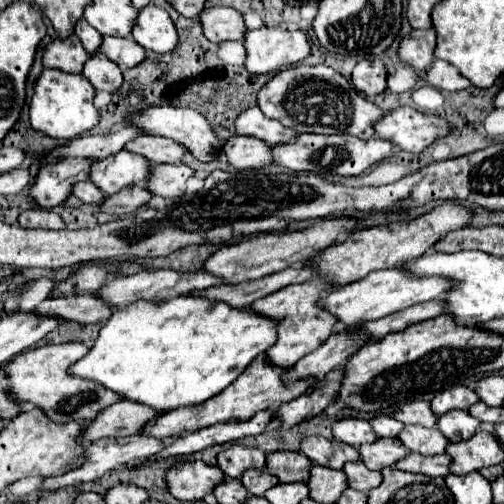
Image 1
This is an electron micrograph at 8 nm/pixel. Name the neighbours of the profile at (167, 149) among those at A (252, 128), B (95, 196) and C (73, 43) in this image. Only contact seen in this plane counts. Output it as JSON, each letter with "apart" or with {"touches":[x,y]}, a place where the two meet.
{"A":"apart","B":"apart","C":"apart"}

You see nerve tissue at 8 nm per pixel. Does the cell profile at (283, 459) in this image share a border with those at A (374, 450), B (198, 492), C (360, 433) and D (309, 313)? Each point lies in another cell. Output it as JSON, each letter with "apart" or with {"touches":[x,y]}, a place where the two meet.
{"A":"apart","B":"apart","C":"apart","D":"apart"}

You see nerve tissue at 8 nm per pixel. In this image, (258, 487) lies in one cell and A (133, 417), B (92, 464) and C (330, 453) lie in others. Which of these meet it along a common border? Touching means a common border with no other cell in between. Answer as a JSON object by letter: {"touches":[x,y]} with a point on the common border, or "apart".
{"A":"apart","B":"apart","C":"apart"}

